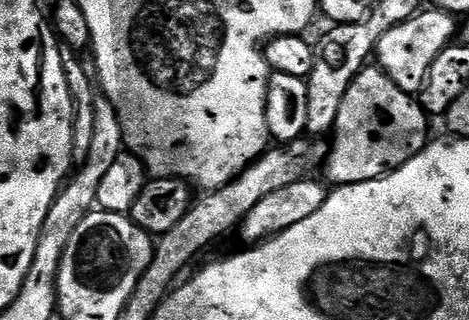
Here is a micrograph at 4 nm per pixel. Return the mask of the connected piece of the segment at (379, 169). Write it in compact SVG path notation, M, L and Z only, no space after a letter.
M365 65L350 84L342 108L338 108L338 120L326 163L327 181L336 186L349 186L389 177L392 171L405 166L428 145L428 122L429 115L413 95L402 92L402 88L398 88L398 84L394 84L379 65Z

